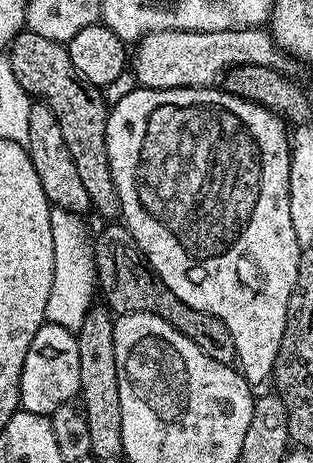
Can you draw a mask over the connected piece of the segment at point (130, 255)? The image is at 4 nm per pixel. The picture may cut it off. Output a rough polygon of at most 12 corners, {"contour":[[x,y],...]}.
{"contour":[[127,225],[94,237],[96,280],[113,314],[153,313],[210,359],[236,361],[234,335],[186,307]]}

